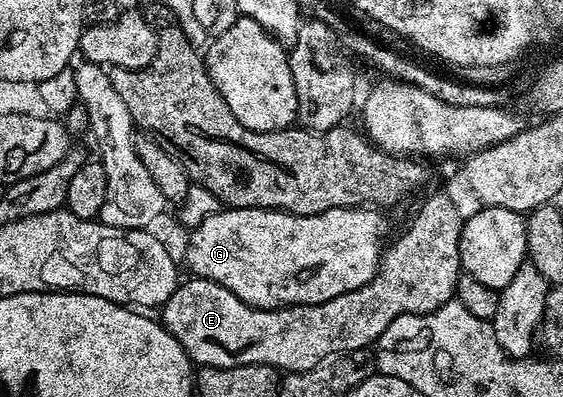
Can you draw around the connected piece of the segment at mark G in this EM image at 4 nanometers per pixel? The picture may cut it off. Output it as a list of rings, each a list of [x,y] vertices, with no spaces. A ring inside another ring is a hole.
[[[348,206],[347,208],[335,208],[322,214],[312,214],[311,216],[299,216],[298,214],[288,214],[285,210],[254,210],[253,208],[222,208],[215,216],[207,216],[203,224],[192,227],[189,243],[187,244],[184,265],[189,265],[189,274],[198,278],[215,280],[223,284],[239,300],[251,304],[255,308],[264,310],[278,310],[280,306],[322,306],[327,300],[335,300],[335,296],[346,294],[352,290],[363,288],[377,274],[377,268],[381,264],[383,257],[383,245],[381,246],[380,238],[385,234],[385,222],[380,218],[378,211],[373,208],[358,208]]]

